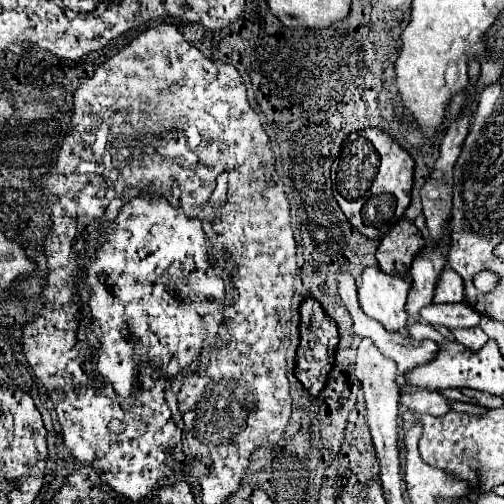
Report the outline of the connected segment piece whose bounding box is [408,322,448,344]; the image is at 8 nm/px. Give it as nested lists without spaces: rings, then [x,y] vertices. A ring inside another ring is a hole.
[[[416,322],[416,324],[412,324],[412,326],[408,328],[408,336],[414,338],[414,340],[430,338],[430,340],[434,340],[436,344],[446,344],[446,342],[448,342],[446,336],[442,336],[434,326],[430,326],[430,324],[426,324],[426,322]]]

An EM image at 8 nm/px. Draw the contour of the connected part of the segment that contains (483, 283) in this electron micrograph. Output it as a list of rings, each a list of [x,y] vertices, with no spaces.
[[[488,270],[474,276],[474,286],[478,290],[492,290],[496,286],[494,282],[496,282],[496,274],[494,272],[488,272]]]

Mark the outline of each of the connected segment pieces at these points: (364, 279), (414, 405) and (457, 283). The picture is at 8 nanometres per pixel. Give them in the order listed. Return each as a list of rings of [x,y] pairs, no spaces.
[[[378,266],[364,268],[358,282],[360,308],[382,322],[390,332],[400,332],[406,326],[406,296],[410,290],[410,274],[390,276]]]
[[[430,390],[402,392],[400,394],[400,404],[406,406],[408,410],[426,412],[426,414],[434,414],[434,416],[442,416],[450,410],[448,400],[444,396],[440,396],[440,392],[430,392]]]
[[[444,268],[442,276],[438,276],[438,292],[434,292],[434,302],[436,304],[464,302],[464,284],[454,270]]]

